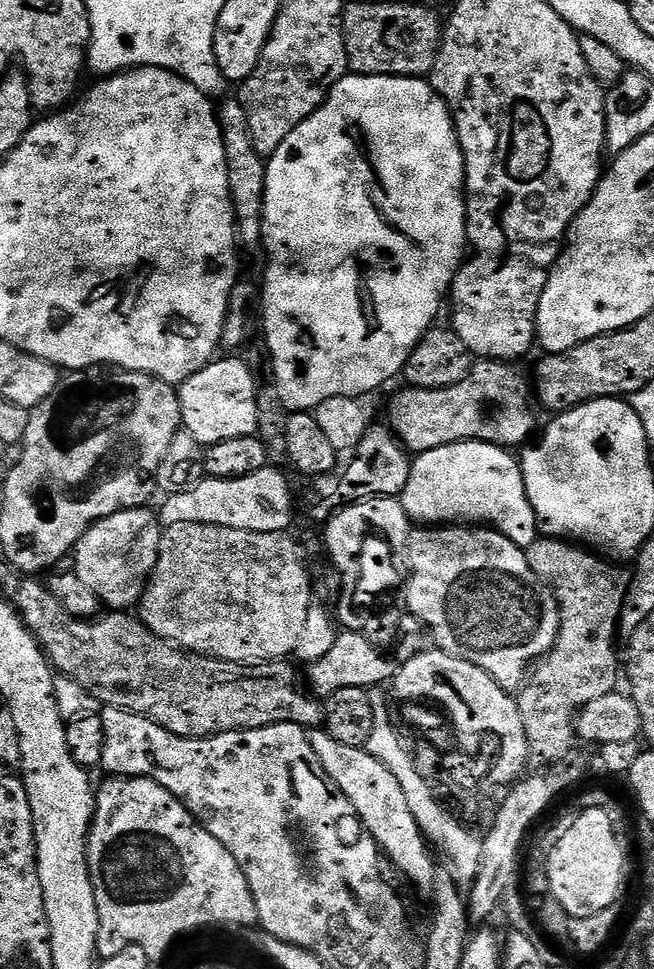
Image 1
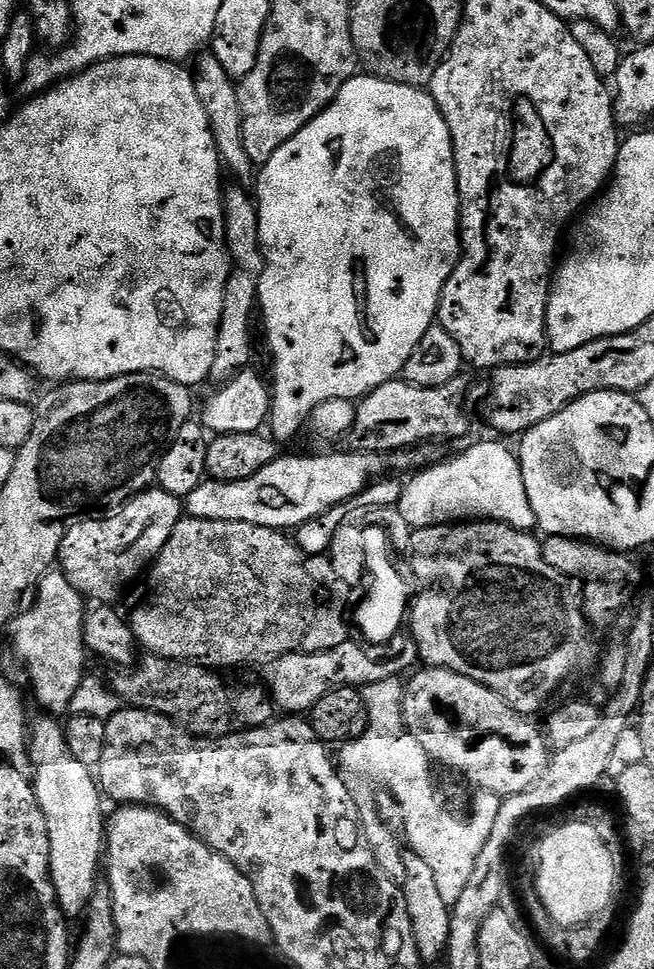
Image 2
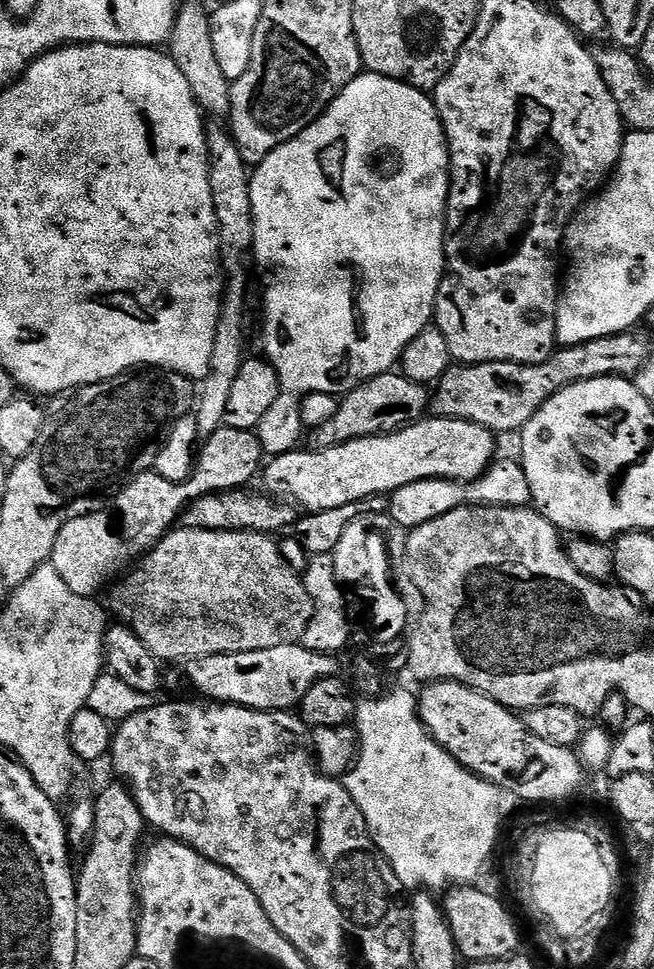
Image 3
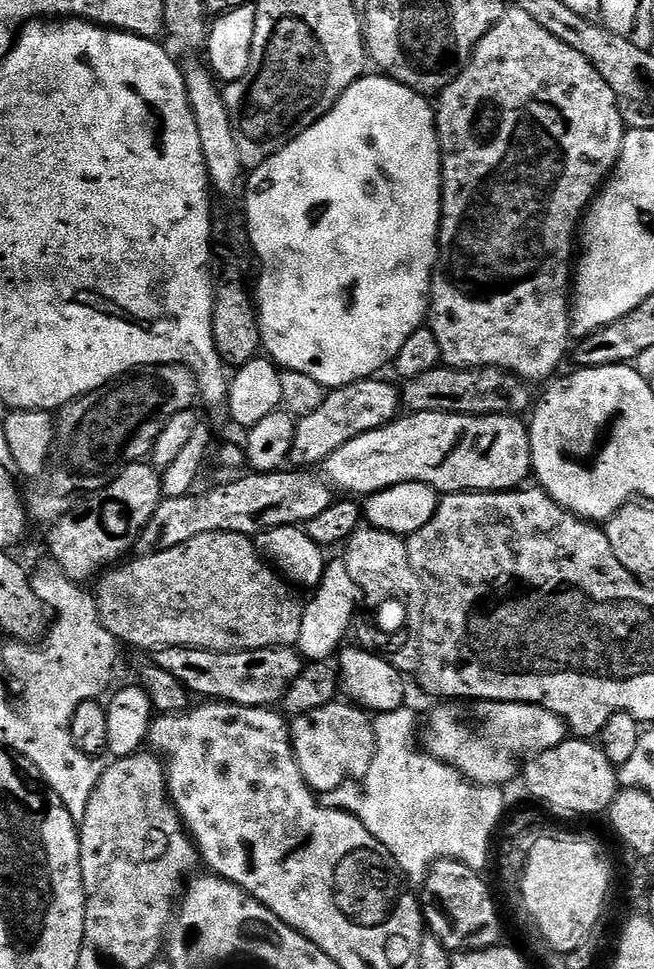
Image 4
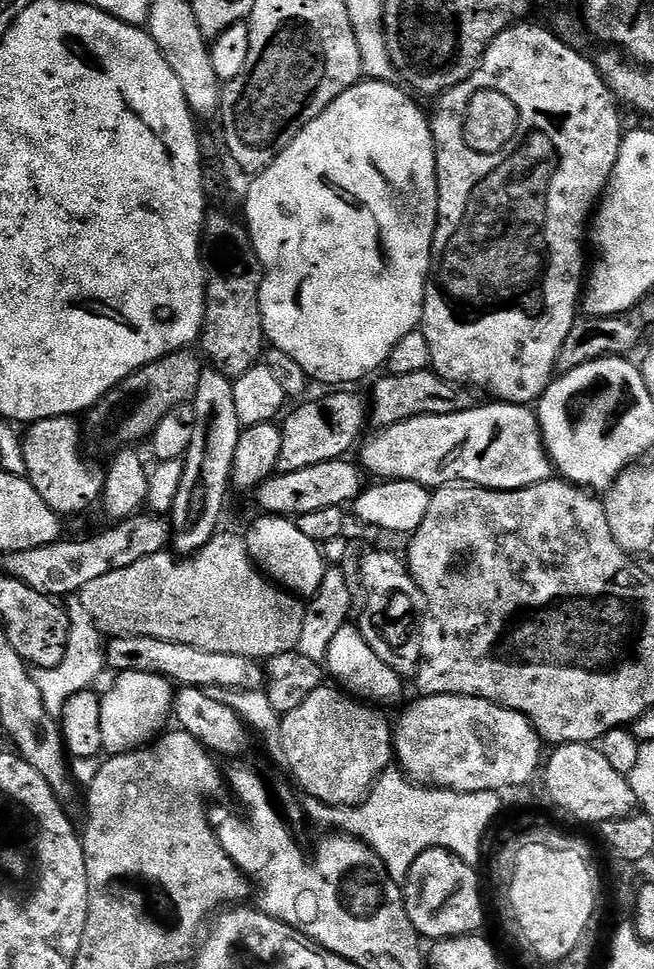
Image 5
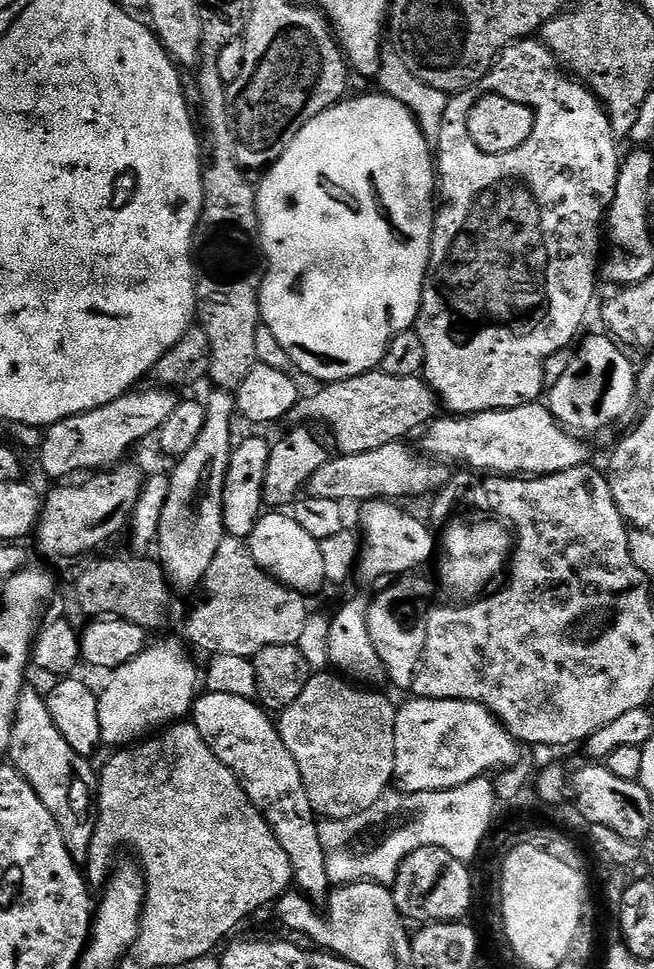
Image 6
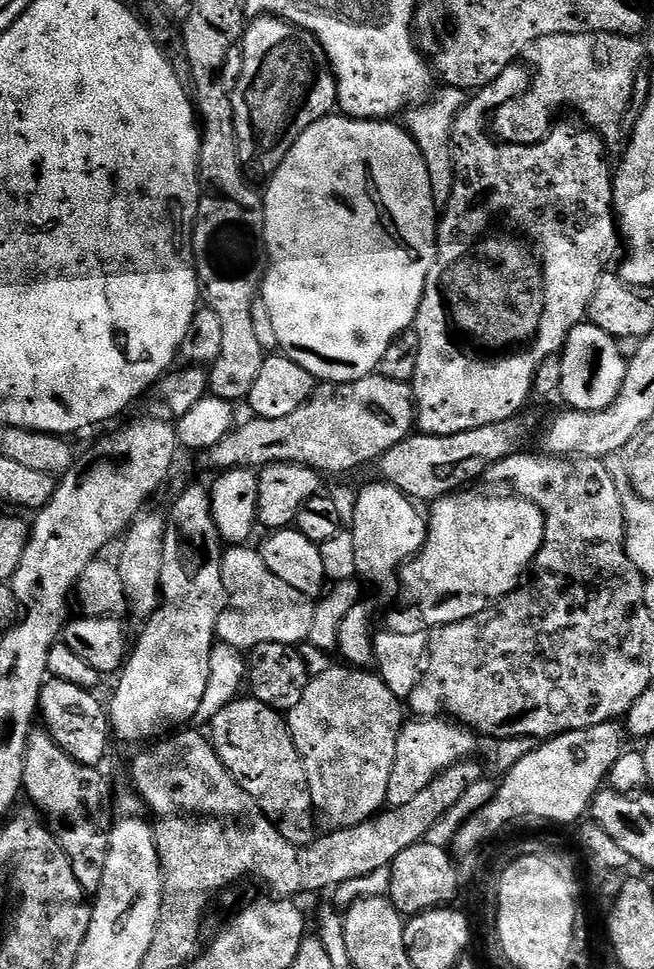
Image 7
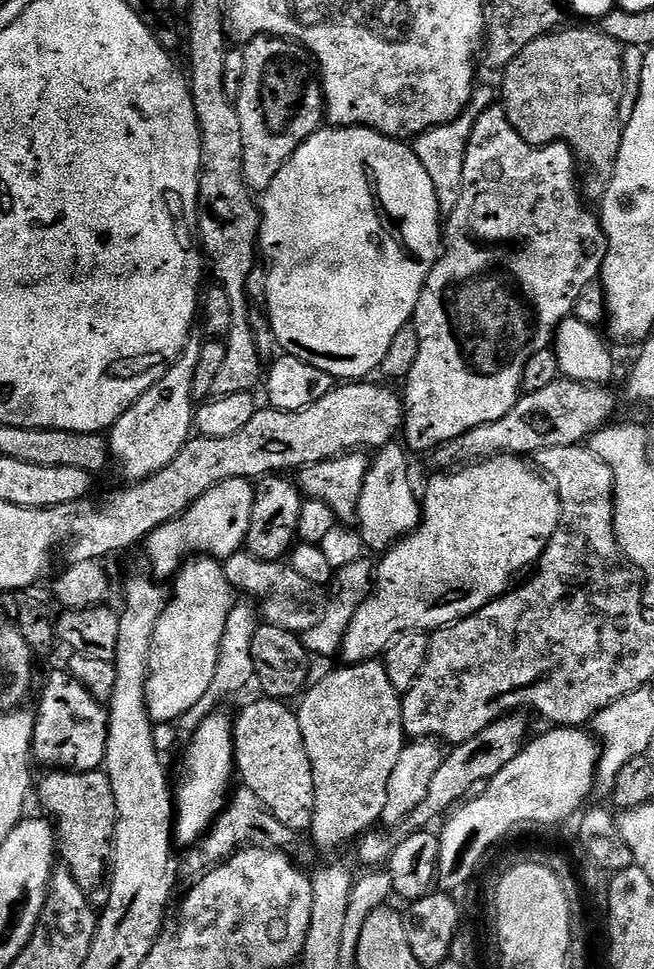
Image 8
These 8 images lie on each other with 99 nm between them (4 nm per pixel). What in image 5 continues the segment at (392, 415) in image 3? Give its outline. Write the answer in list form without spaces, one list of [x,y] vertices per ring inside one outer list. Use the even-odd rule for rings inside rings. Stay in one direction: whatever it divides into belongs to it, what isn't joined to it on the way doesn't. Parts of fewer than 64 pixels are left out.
[[[356,390],[329,392],[332,393],[321,400],[305,399],[300,402],[305,404],[298,405],[292,413],[289,411],[283,417],[284,425],[278,428],[282,438],[282,454],[278,454],[277,473],[306,470],[306,466],[318,466],[318,462],[345,459],[348,451],[361,443],[360,431],[364,428],[364,420],[366,424],[365,397],[363,400]]]

